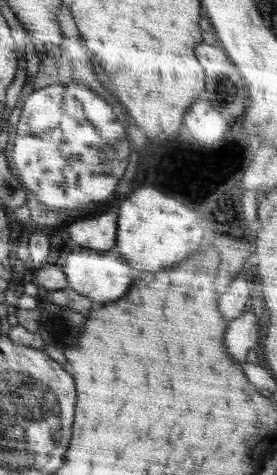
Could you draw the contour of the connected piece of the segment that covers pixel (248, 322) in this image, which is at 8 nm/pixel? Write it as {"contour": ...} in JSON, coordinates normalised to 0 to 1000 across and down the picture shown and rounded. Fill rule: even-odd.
{"contour":[[[910,638],[906,653],[888,653],[863,667],[838,672],[819,688],[812,726],[848,760],[888,760],[892,743],[931,720],[935,684],[921,669],[931,655],[913,642],[921,638]]]}

